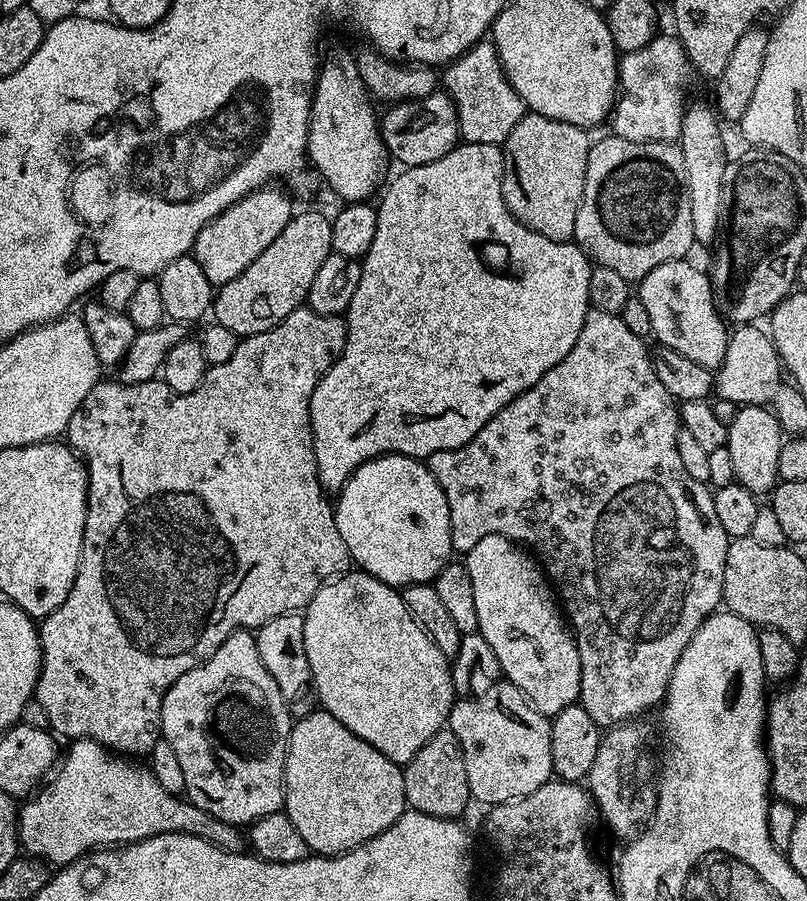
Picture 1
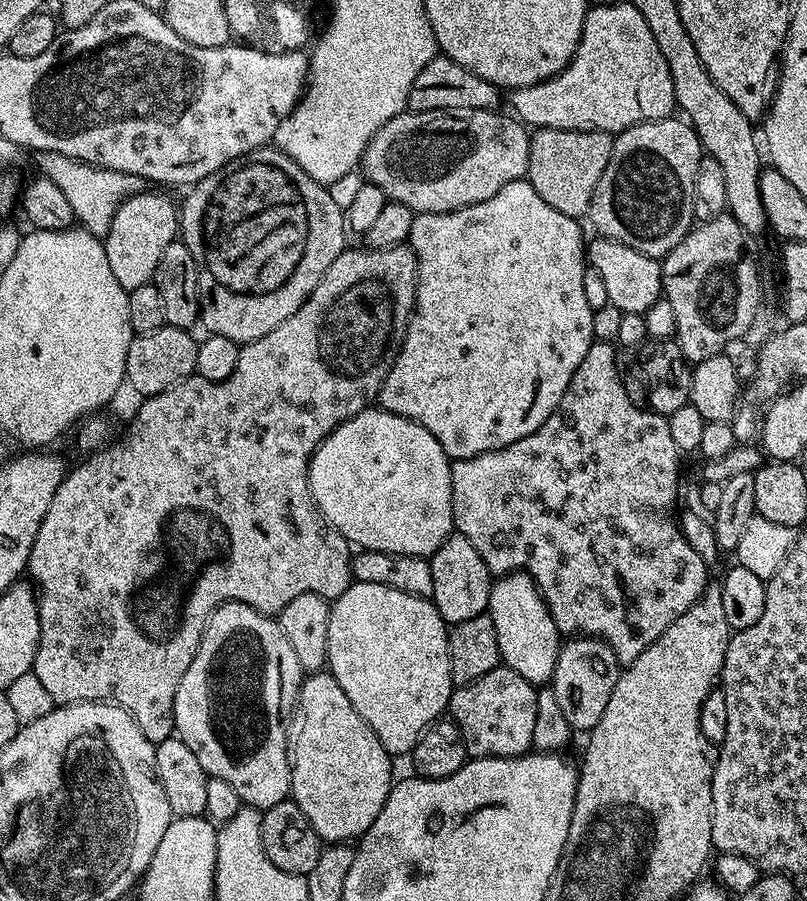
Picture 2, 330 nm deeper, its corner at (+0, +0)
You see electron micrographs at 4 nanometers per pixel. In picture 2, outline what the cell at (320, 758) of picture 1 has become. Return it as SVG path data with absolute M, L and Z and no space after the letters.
M319 670L305 675L303 679L301 679L299 689L295 693L294 699L296 699L296 709L293 710L292 716L290 712L290 719L286 724L288 739L290 741L290 767L292 769L291 799L301 808L301 814L308 820L309 826L316 831L321 841L355 841L357 838L363 836L366 830L370 830L374 818L378 818L378 814L382 814L382 806L386 802L386 798L390 794L394 783L394 777L392 777L393 757L384 749L382 742L378 742L378 734L374 734L374 730L370 730L370 726L366 726L362 714L358 714L358 710L354 710L354 706L350 706L350 698L346 698L346 690L342 690L342 686L338 686L338 682L333 678L331 671Z

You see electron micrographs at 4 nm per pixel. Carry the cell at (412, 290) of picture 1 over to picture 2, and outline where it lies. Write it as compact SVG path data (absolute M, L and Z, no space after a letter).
M527 179L510 182L494 198L490 198L486 202L478 202L474 206L466 206L453 212L421 212L416 214L413 218L413 225L410 226L410 234L408 235L410 246L416 253L418 263L418 281L414 289L414 311L408 323L408 330L404 335L404 342L399 345L398 355L392 361L392 368L384 379L384 385L380 387L378 397L379 407L384 408L387 412L404 416L408 420L417 420L430 434L434 434L434 438L438 438L438 442L442 446L442 450L447 454L449 461L481 456L484 452L493 452L499 448L505 448L522 438L526 438L530 434L534 434L538 430L538 426L542 426L546 422L546 418L550 418L550 414L562 402L562 398L570 386L570 378L574 378L574 370L578 370L578 366L582 366L582 358L586 358L586 350L590 350L590 346L594 342L592 335L592 313L594 310L590 306L590 302L586 302L586 290L582 287L582 278L584 277L584 269L586 267L586 236L580 233L580 228L576 224L579 223L573 217L562 214L558 210L554 210L554 206L542 202L542 198L534 190L534 186L528 183Z

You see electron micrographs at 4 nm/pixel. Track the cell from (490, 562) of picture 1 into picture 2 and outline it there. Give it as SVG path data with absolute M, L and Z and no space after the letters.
M523 573L499 577L490 590L487 615L491 616L498 634L503 667L522 674L533 686L547 685L556 669L562 633L531 577Z

